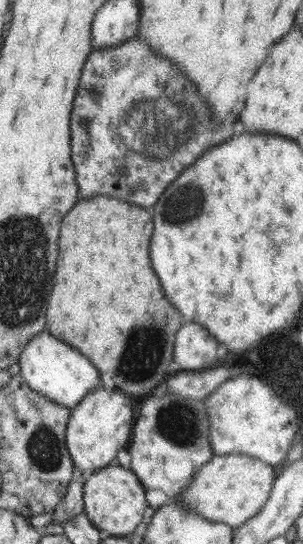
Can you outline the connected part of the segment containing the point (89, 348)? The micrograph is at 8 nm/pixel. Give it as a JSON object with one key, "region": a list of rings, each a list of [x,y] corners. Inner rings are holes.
{"region":[[[93,196],[79,200],[65,214],[62,223],[57,263],[59,275],[55,275],[53,293],[49,297],[46,329],[59,340],[77,348],[95,364],[99,374],[111,375],[115,379],[115,389],[133,397],[157,392],[166,381],[167,369],[174,369],[175,337],[183,325],[183,315],[165,299],[161,281],[151,267],[149,241],[154,227],[151,213],[119,198]]]}

